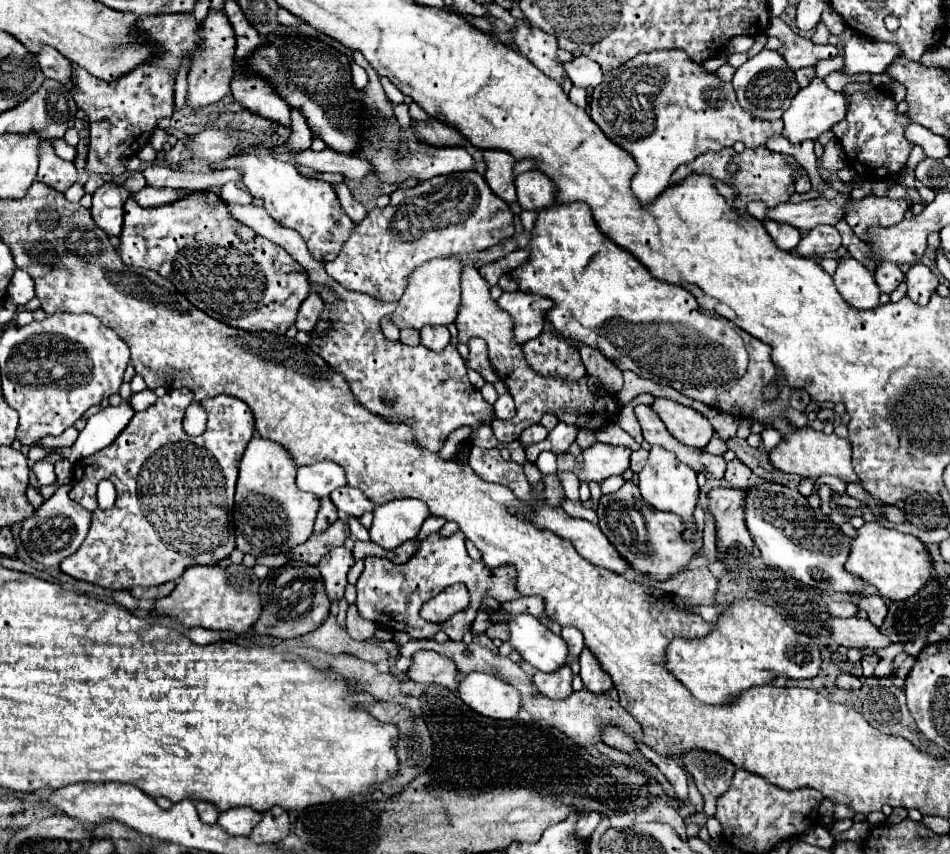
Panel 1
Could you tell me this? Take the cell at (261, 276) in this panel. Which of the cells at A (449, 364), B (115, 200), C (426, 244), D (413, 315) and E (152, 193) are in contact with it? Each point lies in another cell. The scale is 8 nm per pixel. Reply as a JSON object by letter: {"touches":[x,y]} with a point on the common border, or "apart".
{"A":{"touches":[289,254]},"B":{"touches":[123,215]},"C":"apart","D":"apart","E":{"touches":[153,207]}}

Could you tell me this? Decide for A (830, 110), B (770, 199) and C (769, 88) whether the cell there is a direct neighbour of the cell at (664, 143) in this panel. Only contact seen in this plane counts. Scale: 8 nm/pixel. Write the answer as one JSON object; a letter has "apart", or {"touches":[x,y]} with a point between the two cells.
{"A":{"touches":[783,126]},"B":{"touches":[710,150]},"C":{"touches":[748,111]}}

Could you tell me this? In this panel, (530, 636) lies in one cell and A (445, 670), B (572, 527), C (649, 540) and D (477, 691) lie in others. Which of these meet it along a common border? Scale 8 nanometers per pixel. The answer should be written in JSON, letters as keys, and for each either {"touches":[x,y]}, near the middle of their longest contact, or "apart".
{"A":"apart","B":"apart","C":"apart","D":"apart"}

